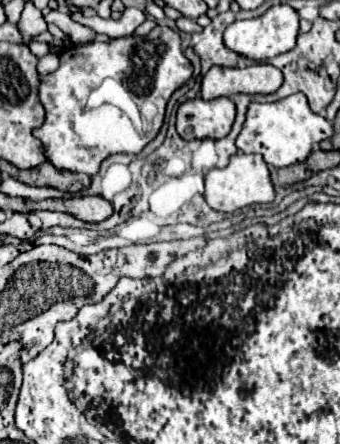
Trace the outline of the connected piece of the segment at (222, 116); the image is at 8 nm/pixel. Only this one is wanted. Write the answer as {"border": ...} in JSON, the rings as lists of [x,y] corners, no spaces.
{"border":[[[192,98],[180,104],[176,114],[176,130],[184,140],[224,138],[234,122],[234,102],[230,98],[202,100]]]}

